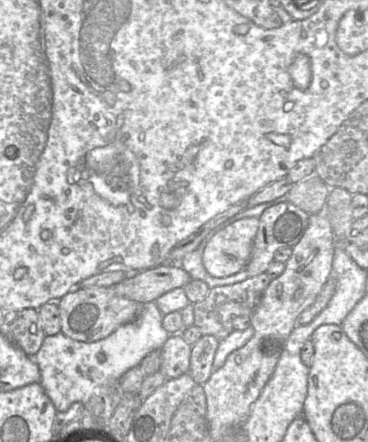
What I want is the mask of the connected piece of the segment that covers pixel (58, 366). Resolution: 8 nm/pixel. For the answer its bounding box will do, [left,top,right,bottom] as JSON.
[33,302,170,411]

